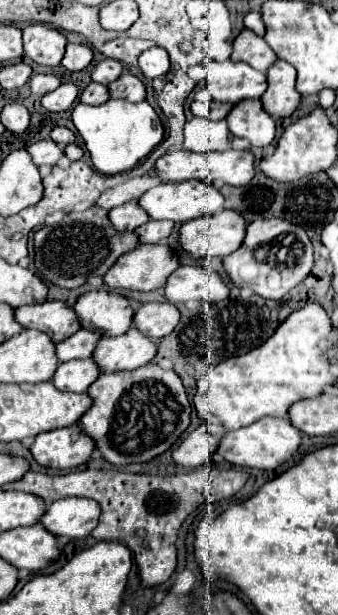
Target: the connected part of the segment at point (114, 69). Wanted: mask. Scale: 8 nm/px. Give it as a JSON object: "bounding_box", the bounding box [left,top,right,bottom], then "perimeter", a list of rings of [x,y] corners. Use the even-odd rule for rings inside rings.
{"bounding_box":[91,59,123,85],"perimeter":[[[103,59],[101,63],[97,63],[95,71],[91,73],[91,79],[93,79],[95,83],[109,85],[109,83],[113,83],[121,73],[123,73],[123,67],[121,67],[119,61],[115,61],[115,59]]]}

